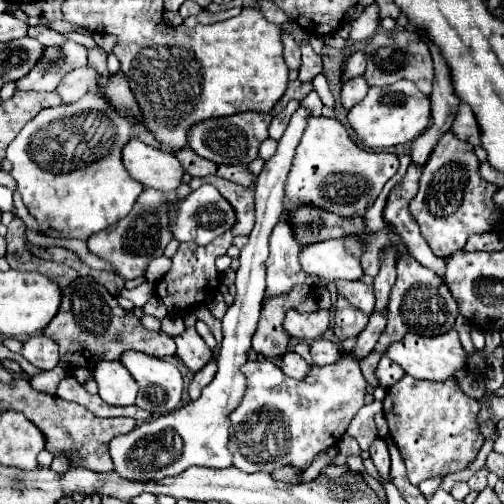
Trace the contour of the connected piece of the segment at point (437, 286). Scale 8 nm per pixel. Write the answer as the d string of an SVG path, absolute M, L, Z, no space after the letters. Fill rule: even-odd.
M402 254L398 258L396 268L398 268L398 278L390 292L388 326L380 336L378 346L372 352L372 358L382 356L382 352L388 348L388 344L400 340L406 332L414 332L414 334L422 334L422 336L444 334L454 326L454 320L458 316L458 306L440 276L436 276L432 270L428 270L426 266L416 262L410 254Z

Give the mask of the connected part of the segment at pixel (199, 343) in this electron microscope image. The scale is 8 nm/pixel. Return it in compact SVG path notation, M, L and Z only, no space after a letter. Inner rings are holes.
M186 328L180 336L174 338L174 342L176 342L176 356L192 372L204 368L212 358L212 350L206 346L206 342L200 338L200 334L194 328Z

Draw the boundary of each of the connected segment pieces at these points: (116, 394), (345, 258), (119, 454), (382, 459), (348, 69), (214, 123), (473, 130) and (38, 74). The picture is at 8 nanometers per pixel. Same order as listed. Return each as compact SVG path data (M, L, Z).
M98 362L94 368L98 396L112 406L130 406L136 400L138 386L128 370L118 362Z
M328 240L316 242L316 246L304 246L298 258L306 274L326 278L328 282L360 280L364 276L360 262L346 252L342 240Z
M300 108L290 118L290 124L284 132L284 136L278 140L276 154L266 162L264 170L256 178L256 224L250 234L248 244L240 252L240 264L236 270L236 302L228 308L226 316L222 318L222 334L224 340L220 344L218 354L218 372L214 380L202 390L200 398L172 410L156 420L142 422L132 432L118 436L110 442L110 456L114 460L114 470L128 480L148 482L148 480L160 480L166 476L174 476L184 472L190 466L204 466L204 468L230 468L232 466L232 452L228 450L230 420L228 416L232 410L240 404L240 398L244 396L244 382L240 368L248 360L246 354L250 350L252 334L256 332L256 324L262 310L262 298L266 290L266 270L264 262L268 258L268 236L272 228L276 226L280 212L284 208L284 182L288 176L288 170L292 166L294 150L300 142L300 136L306 128L308 110Z
M376 438L376 442L370 446L370 458L380 474L380 484L388 484L390 482L390 454L382 438Z
M358 50L354 52L350 58L348 58L348 66L344 66L344 74L342 74L342 84L348 82L350 78L356 78L356 76L362 76L366 70L366 58L364 58L364 52Z
M242 112L224 118L212 118L200 122L188 132L188 146L202 158L218 164L244 164L248 166L258 158L260 144L268 138L268 124L272 120L270 112Z
M460 104L460 110L450 126L450 132L456 134L456 138L460 138L462 142L468 142L472 146L480 144L480 134L478 134L478 126L476 126L476 118L472 116L472 110L468 104Z
M66 40L60 48L58 46L48 46L44 48L44 54L40 62L18 82L20 90L56 90L60 80L80 68L86 66L88 62L88 48L74 42Z

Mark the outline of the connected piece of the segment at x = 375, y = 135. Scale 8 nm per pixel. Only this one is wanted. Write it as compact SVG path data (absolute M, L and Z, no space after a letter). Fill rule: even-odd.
M398 80L390 86L370 88L366 98L348 110L348 122L354 128L362 146L370 150L386 150L390 146L406 144L418 138L430 118L430 100L410 82Z

